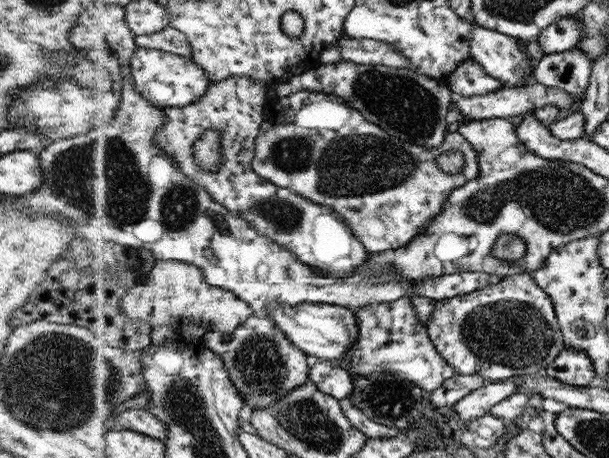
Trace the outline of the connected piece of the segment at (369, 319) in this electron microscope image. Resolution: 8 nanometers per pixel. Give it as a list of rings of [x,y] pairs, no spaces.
[[[410,298],[365,304],[355,309],[355,317],[359,322],[359,338],[355,340],[348,360],[338,364],[349,371],[351,377],[361,377],[375,370],[393,372],[425,391],[432,391],[456,375],[455,368],[441,356],[426,326],[419,321]]]

